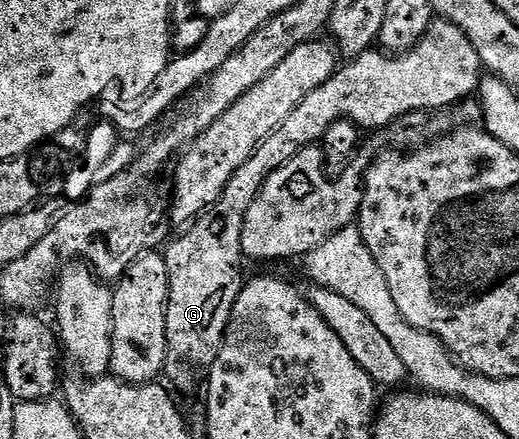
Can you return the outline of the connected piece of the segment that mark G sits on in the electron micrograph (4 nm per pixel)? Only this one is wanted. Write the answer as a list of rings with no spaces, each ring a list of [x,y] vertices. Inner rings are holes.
[[[439,17],[433,18],[428,32],[409,51],[396,54],[373,49],[349,58],[345,63],[348,63],[345,67],[344,64],[337,66],[330,81],[309,93],[295,107],[294,113],[290,113],[290,117],[286,117],[286,121],[282,121],[282,125],[254,149],[242,169],[230,177],[216,204],[187,224],[185,235],[177,239],[175,236],[167,244],[163,252],[168,270],[166,337],[169,356],[180,362],[176,367],[177,392],[188,391],[196,383],[195,369],[184,363],[211,368],[224,343],[230,313],[242,286],[236,266],[242,260],[246,213],[250,205],[254,205],[270,173],[282,169],[282,165],[302,149],[317,146],[326,129],[339,119],[349,119],[368,133],[382,131],[415,111],[435,113],[465,102],[477,94],[482,78],[480,58],[474,53],[474,45],[470,45],[466,33],[462,33],[458,25]]]

